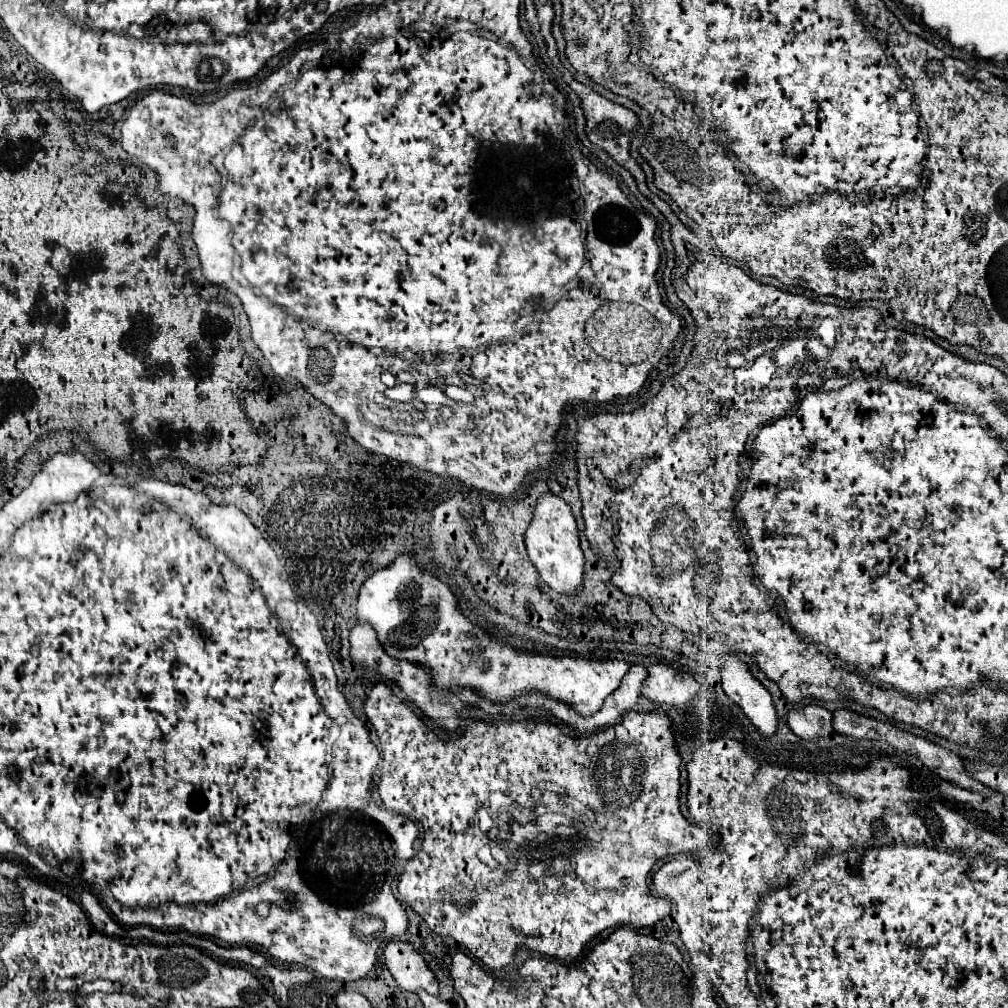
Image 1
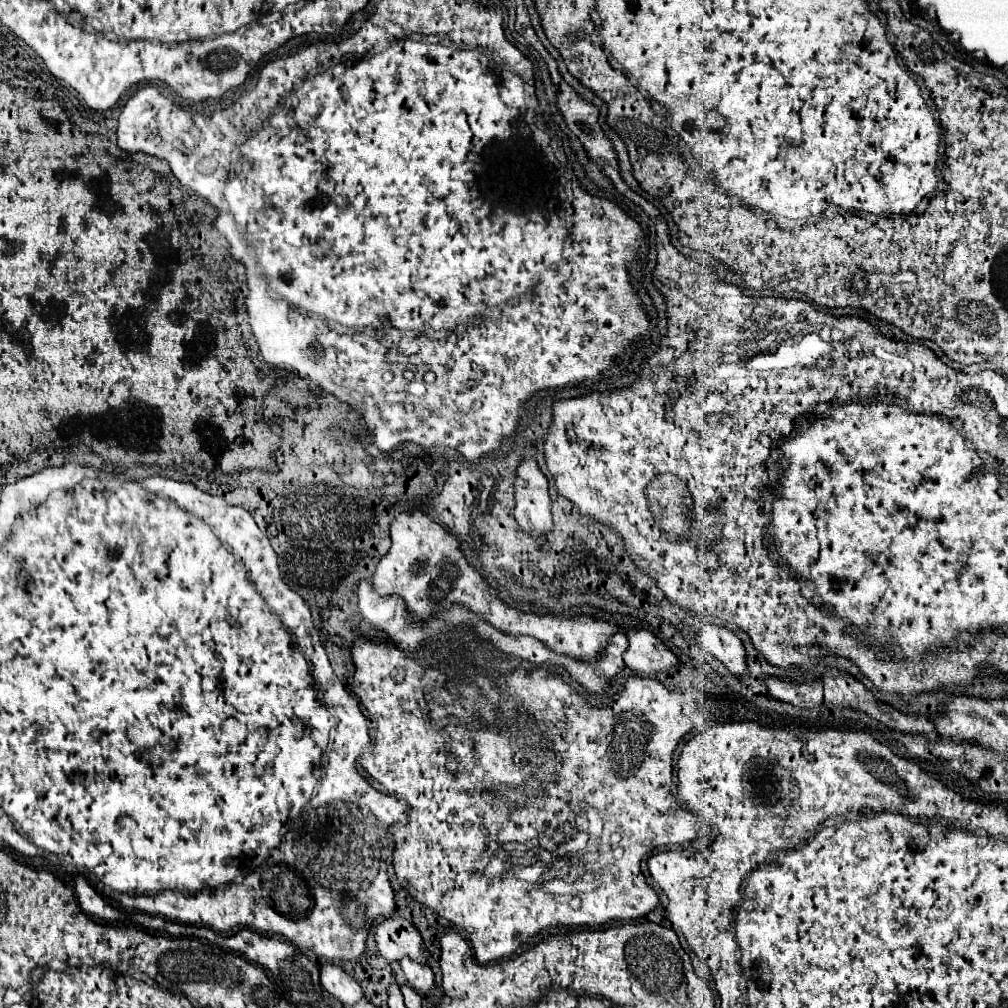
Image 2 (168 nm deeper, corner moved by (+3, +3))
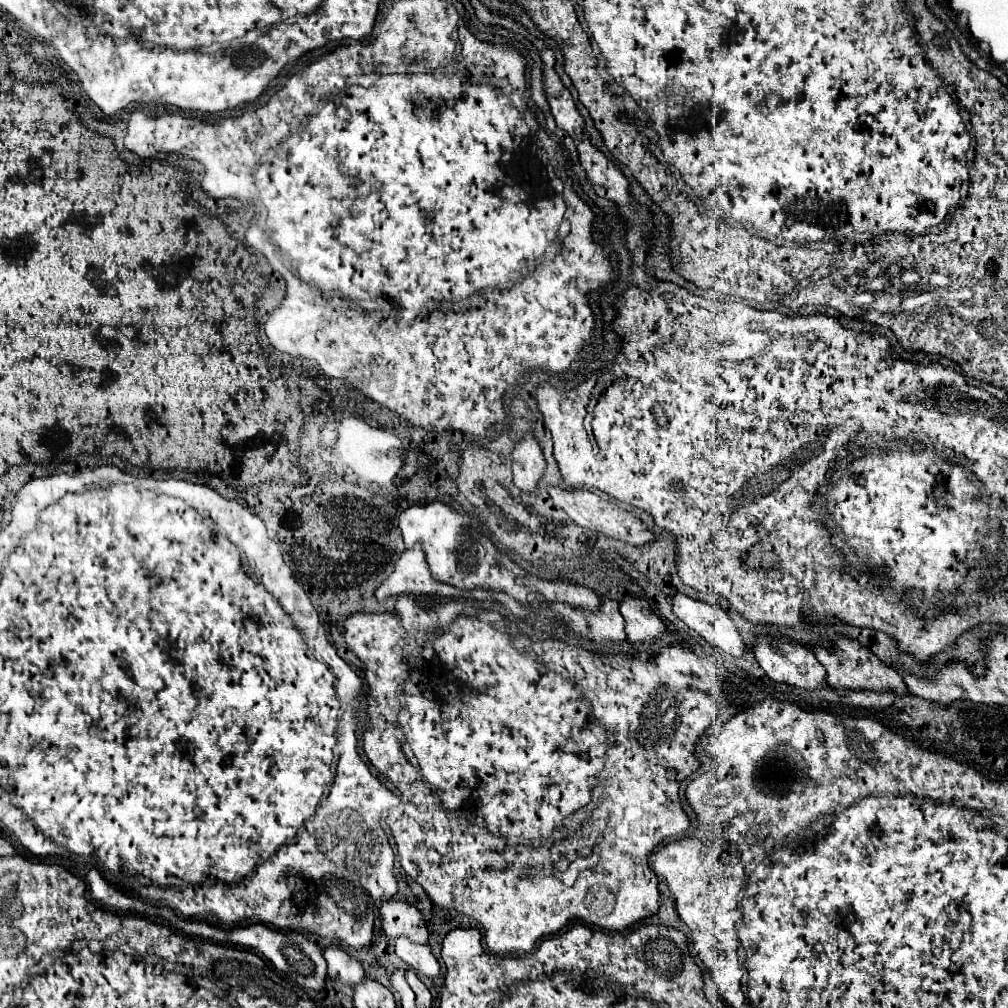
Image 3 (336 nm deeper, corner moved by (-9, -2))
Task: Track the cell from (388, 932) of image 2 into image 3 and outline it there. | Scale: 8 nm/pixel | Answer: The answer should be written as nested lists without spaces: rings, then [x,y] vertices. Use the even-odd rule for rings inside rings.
[[[390,899],[382,903],[380,915],[382,915],[382,929],[388,939],[406,937],[412,939],[412,943],[428,943],[426,923],[414,905]]]

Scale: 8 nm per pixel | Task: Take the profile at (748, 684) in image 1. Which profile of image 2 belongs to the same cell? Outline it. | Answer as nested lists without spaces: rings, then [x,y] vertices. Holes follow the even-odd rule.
[[[706,622],[696,630],[696,640],[710,654],[714,654],[732,674],[738,676],[746,670],[746,652],[742,640],[732,630]]]

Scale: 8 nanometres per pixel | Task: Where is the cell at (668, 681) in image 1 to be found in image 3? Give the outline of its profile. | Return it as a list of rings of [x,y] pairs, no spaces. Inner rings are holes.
[[[622,597],[620,613],[626,621],[628,641],[636,647],[656,645],[666,635],[666,625],[658,615],[654,615],[644,599]]]

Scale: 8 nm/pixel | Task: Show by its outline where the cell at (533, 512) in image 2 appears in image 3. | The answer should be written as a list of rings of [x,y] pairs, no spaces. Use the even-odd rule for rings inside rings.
[[[528,435],[516,443],[512,453],[512,471],[514,471],[514,485],[526,495],[536,497],[538,483],[542,481],[546,471],[546,461],[534,437]]]

